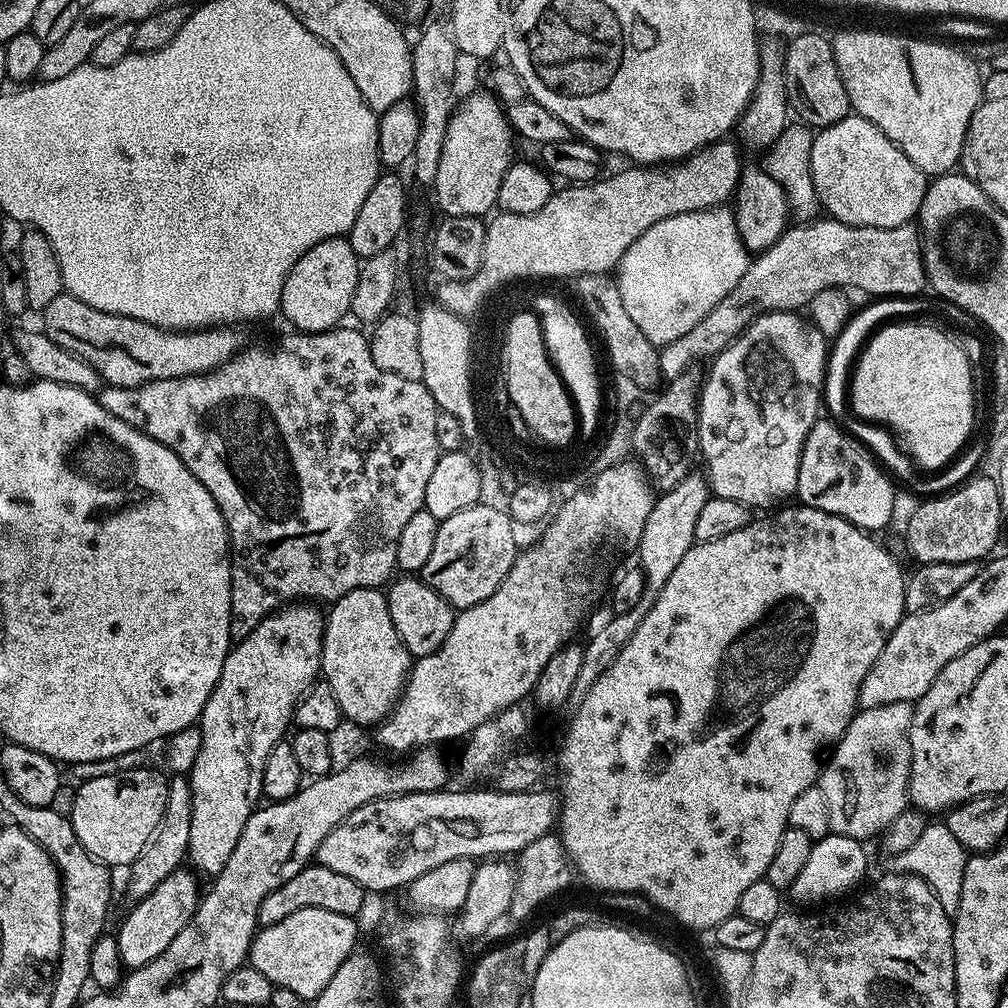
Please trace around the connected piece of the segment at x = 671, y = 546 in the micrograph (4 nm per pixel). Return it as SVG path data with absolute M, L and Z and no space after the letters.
M689 471L688 476L682 478L682 482L678 482L678 486L661 491L655 497L650 518L646 518L646 530L642 530L642 538L638 545L638 553L640 552L638 567L644 572L646 590L638 606L629 613L622 613L606 621L589 640L586 640L579 683L581 689L587 690L590 686L594 686L594 682L598 682L602 674L606 674L614 658L622 654L622 646L626 646L626 642L634 638L634 630L642 626L642 618L646 618L650 606L654 606L662 586L666 586L670 574L674 574L674 569L678 567L678 562L686 558L686 550L690 550L692 545L697 543L694 525L698 522L698 513L702 511L702 506L706 506L710 495L707 479L699 471L697 472Z

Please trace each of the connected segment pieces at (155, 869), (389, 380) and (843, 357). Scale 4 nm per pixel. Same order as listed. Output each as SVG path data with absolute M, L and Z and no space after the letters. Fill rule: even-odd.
M176 774L168 780L166 806L162 810L162 818L158 818L158 826L154 826L150 838L146 838L146 846L142 846L142 854L134 858L127 869L129 901L135 902L146 898L154 886L159 886L165 878L170 878L176 869L185 863L190 842L190 810L192 809L192 791L187 779Z
M337 326L331 328L328 332L301 332L297 331L296 336L284 336L272 349L267 352L264 348L248 348L245 347L238 352L232 359L227 360L221 368L216 368L213 372L203 372L197 376L183 376L182 378L170 378L169 380L159 380L158 382L150 382L143 384L137 388L114 388L111 386L101 387L98 393L100 405L106 410L110 410L110 414L114 414L114 418L122 418L122 422L126 422L130 426L134 426L139 432L145 432L150 438L154 438L158 442L162 442L162 446L166 446L170 450L174 450L174 454L178 454L178 458L182 458L182 462L186 466L186 470L190 470L190 474L194 474L194 478L198 478L198 482L202 482L202 486L206 486L206 490L210 490L210 494L214 498L214 502L218 506L218 510L222 514L224 524L228 527L228 543L230 545L230 555L232 558L232 589L230 590L230 634L233 641L239 642L246 639L254 630L254 626L258 626L258 622L265 620L267 616L272 615L279 608L283 608L289 604L300 602L331 602L342 598L342 594L350 594L350 590L358 590L359 588L380 588L387 585L393 579L396 567L396 547L398 546L398 534L402 534L402 530L406 526L406 522L410 522L410 518L414 518L414 514L418 514L424 507L424 499L426 498L426 486L430 482L430 474L434 471L434 466L438 466L438 458L442 455L438 446L438 438L434 435L434 422L436 421L437 406L434 402L434 394L430 394L430 390L424 385L423 380L411 380L410 378L398 378L398 374L390 374L390 370L382 370L374 362L374 358L370 354L370 346L368 345L369 337L359 332L361 329L344 328L345 326Z
M926 296L919 297L889 297L882 298L872 302L872 305L864 310L860 309L849 319L848 324L843 331L833 339L831 348L829 349L828 359L825 365L824 390L822 393L822 402L825 411L834 418L846 410L848 402L848 383L850 380L850 371L869 336L876 327L882 323L895 318L910 318L912 314L924 314L932 309L936 310L941 307L939 299L932 299L930 302Z

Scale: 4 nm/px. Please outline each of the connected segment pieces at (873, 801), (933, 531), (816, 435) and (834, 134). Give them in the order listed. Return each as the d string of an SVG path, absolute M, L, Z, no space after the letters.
M890 702L890 706L874 706L857 711L848 721L848 728L835 741L832 757L827 757L818 777L818 787L826 794L830 806L830 826L838 836L849 836L868 842L871 836L879 837L909 807L908 783L912 765L912 747L908 741L908 727L912 721L912 704Z
M977 475L935 498L925 499L925 504L916 508L916 513L908 520L908 529L904 540L908 543L908 552L916 559L917 565L934 562L980 562L993 555L996 543L1000 540L1000 523L1006 520L1002 502L998 498L998 486L995 479Z
M821 418L810 434L806 434L798 466L796 496L800 504L842 516L855 528L863 528L869 534L879 533L879 528L886 527L892 520L897 485L871 452L836 424L835 419Z
M855 114L842 118L842 122L834 122L834 126L819 129L813 135L810 170L819 207L825 208L828 211L825 213L833 220L867 228L893 228L915 221L930 183L929 177L918 170L918 166L914 166L914 162L910 162L910 158L906 158L899 146L890 142L874 122Z

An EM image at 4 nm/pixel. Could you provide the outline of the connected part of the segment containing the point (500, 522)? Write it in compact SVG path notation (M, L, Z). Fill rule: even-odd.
M481 502L440 521L434 550L422 573L425 584L432 587L453 609L469 608L494 594L506 578L518 555L514 521L503 507Z

